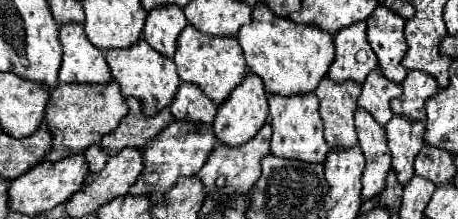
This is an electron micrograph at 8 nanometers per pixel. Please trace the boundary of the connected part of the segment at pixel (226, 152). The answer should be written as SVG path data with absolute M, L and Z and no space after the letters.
M267 118L267 122L263 124L263 128L245 144L241 146L227 146L227 144L219 144L217 148L213 148L211 156L207 158L207 162L203 164L203 168L197 172L197 178L203 180L207 192L215 190L215 180L219 176L227 178L227 192L249 192L253 188L253 184L259 180L261 176L261 158L271 154L269 144L271 144L271 118Z

